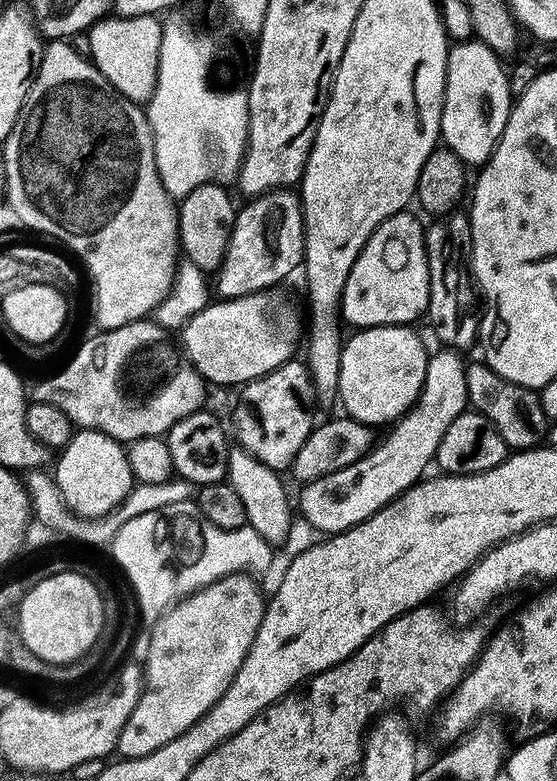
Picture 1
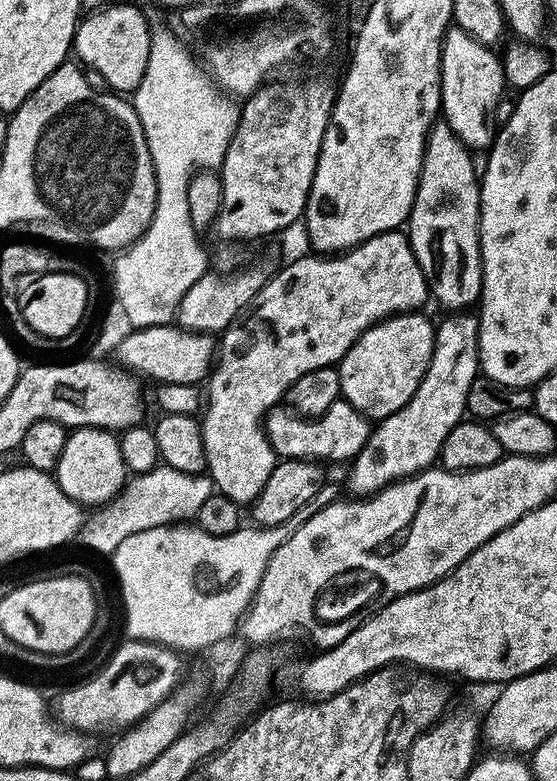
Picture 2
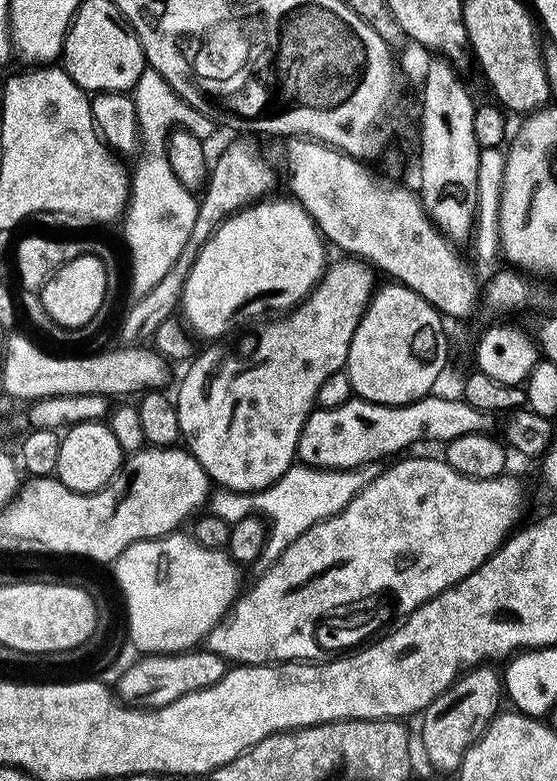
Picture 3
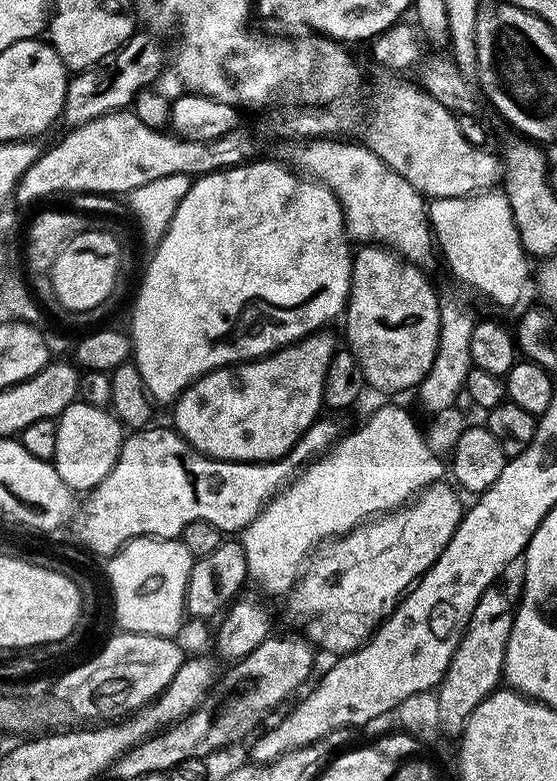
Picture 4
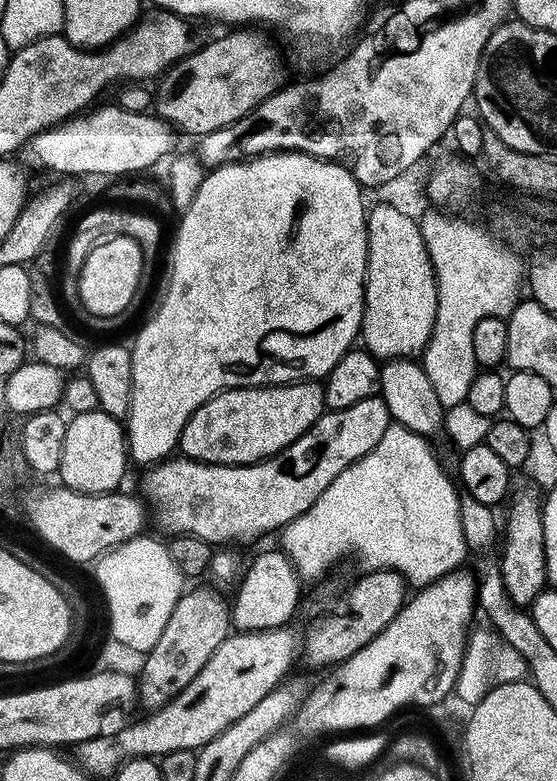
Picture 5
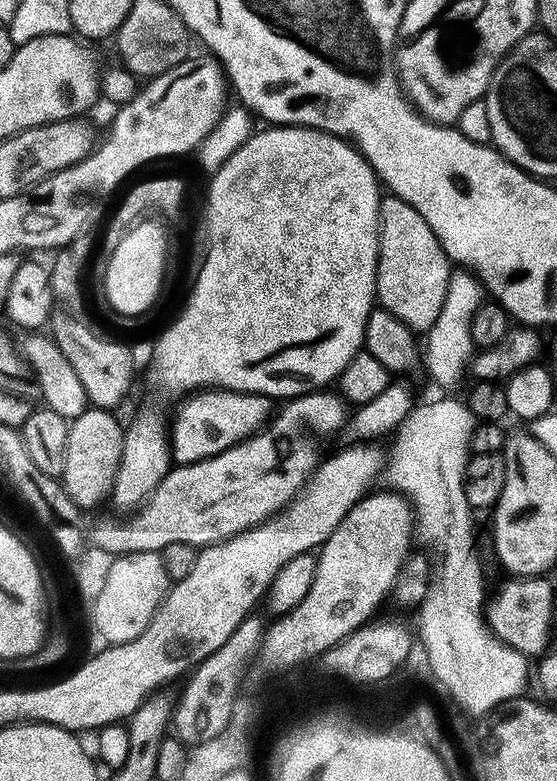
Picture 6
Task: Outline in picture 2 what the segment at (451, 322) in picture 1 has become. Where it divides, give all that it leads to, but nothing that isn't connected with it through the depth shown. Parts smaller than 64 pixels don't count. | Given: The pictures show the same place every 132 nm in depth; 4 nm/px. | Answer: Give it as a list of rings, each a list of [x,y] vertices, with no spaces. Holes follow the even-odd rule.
[[[445,121],[432,125],[424,146],[414,206],[406,221],[406,235],[427,278],[431,297],[445,311],[473,307],[483,292],[480,252],[480,185],[474,174],[471,151]]]

